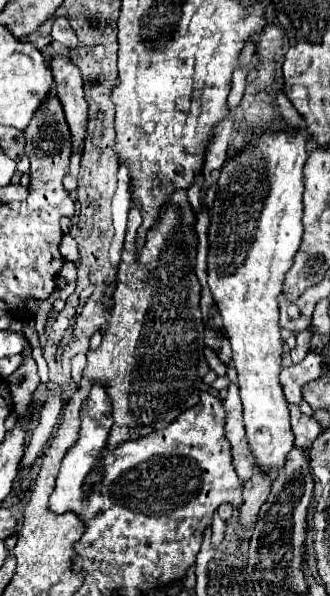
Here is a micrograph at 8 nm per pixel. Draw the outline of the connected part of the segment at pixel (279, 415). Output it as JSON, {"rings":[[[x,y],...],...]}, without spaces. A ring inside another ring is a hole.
{"rings":[[[306,130],[298,132],[264,132],[258,136],[256,146],[248,146],[236,158],[228,160],[222,166],[216,198],[210,210],[210,228],[208,228],[208,286],[214,298],[214,304],[220,310],[224,334],[232,346],[232,360],[238,370],[238,386],[244,404],[244,424],[248,432],[250,448],[254,450],[256,464],[260,472],[270,470],[274,476],[282,470],[286,454],[294,446],[294,436],[290,430],[288,402],[282,394],[278,382],[280,364],[282,364],[282,336],[278,324],[278,296],[282,292],[282,282],[286,272],[292,266],[294,254],[298,252],[302,240],[302,168],[308,158],[308,134]]]}

